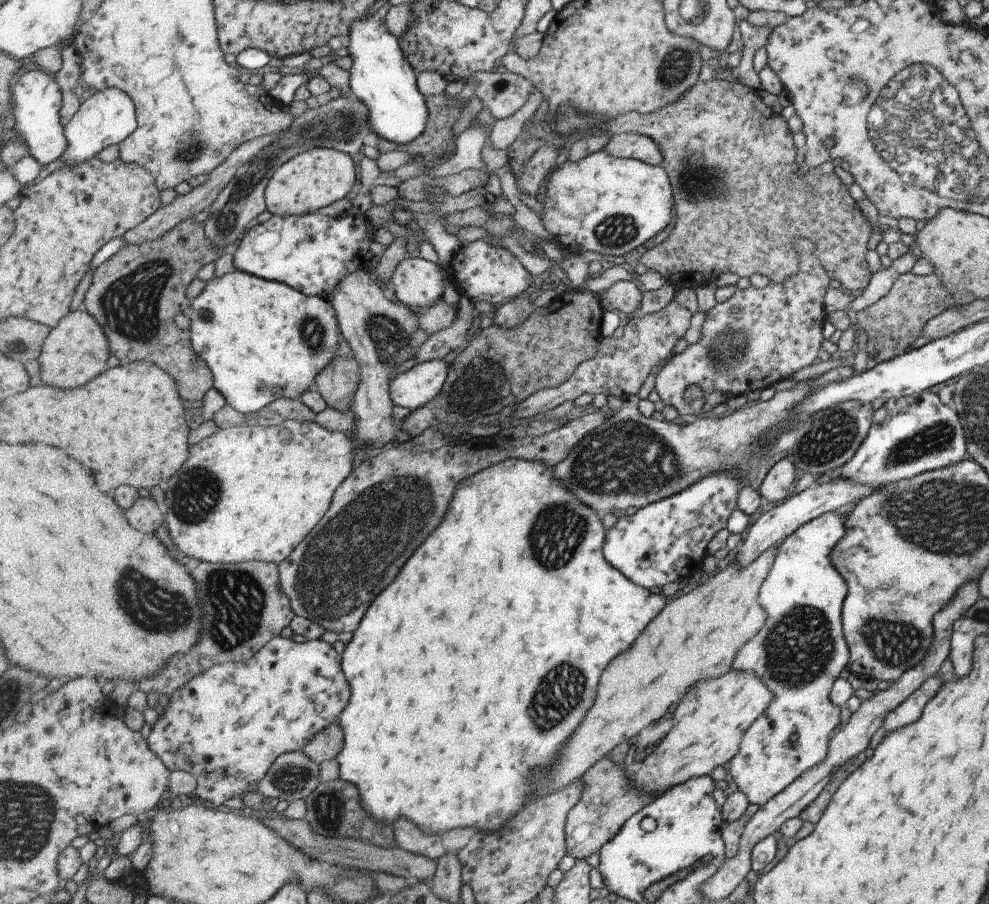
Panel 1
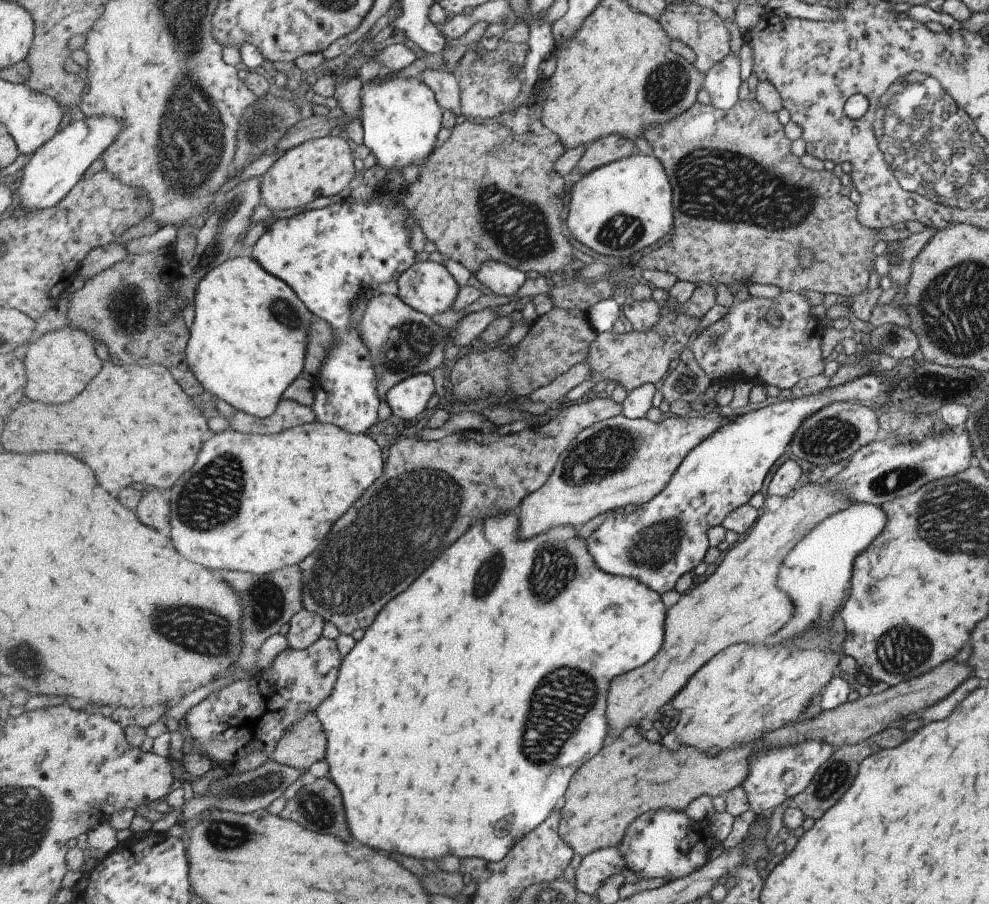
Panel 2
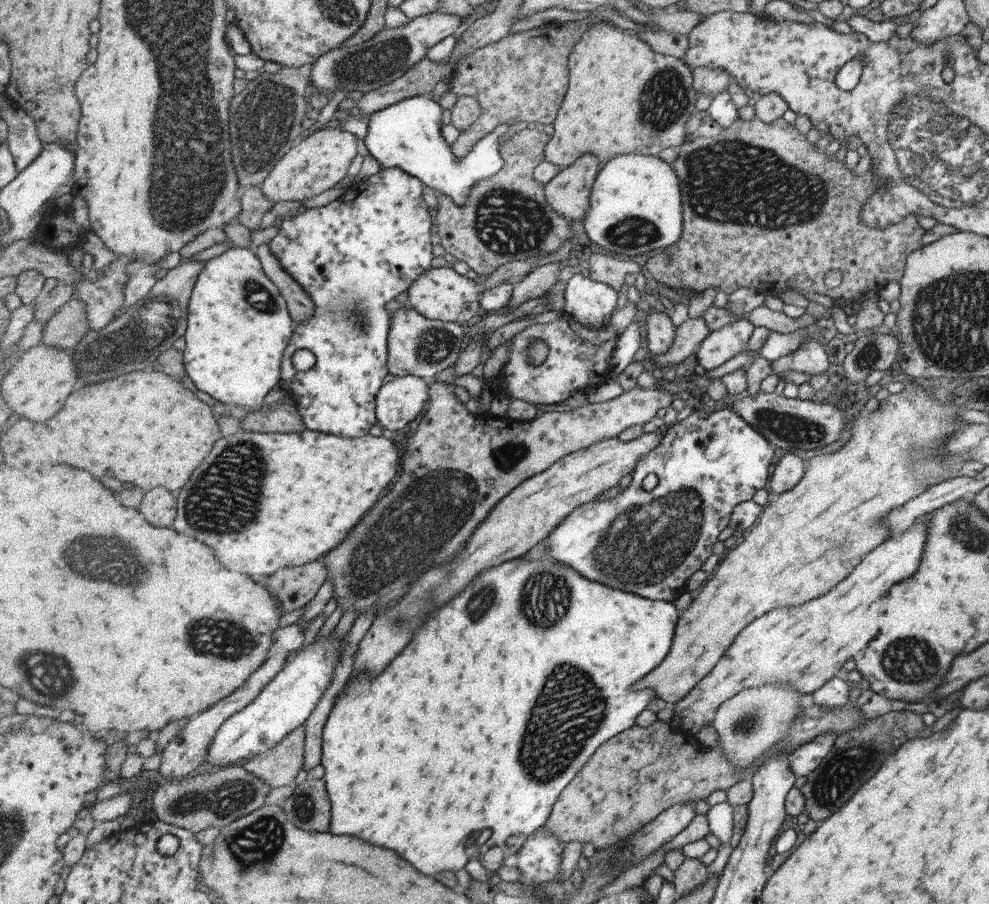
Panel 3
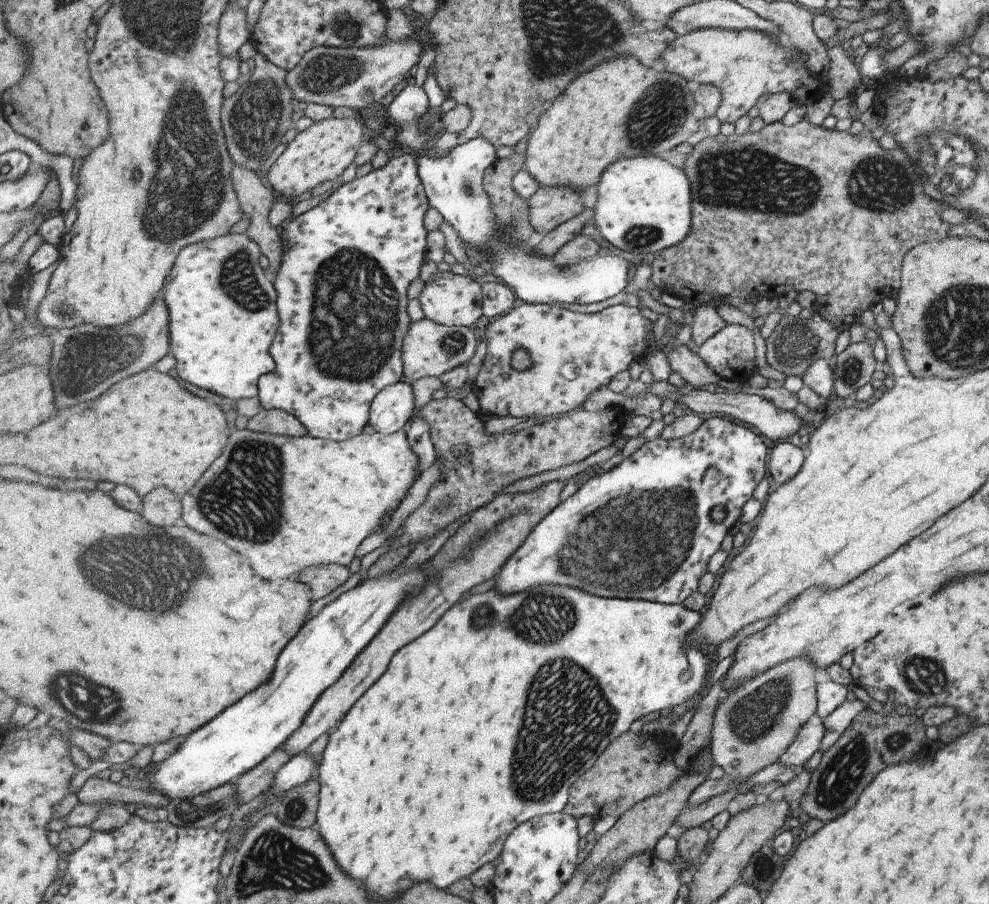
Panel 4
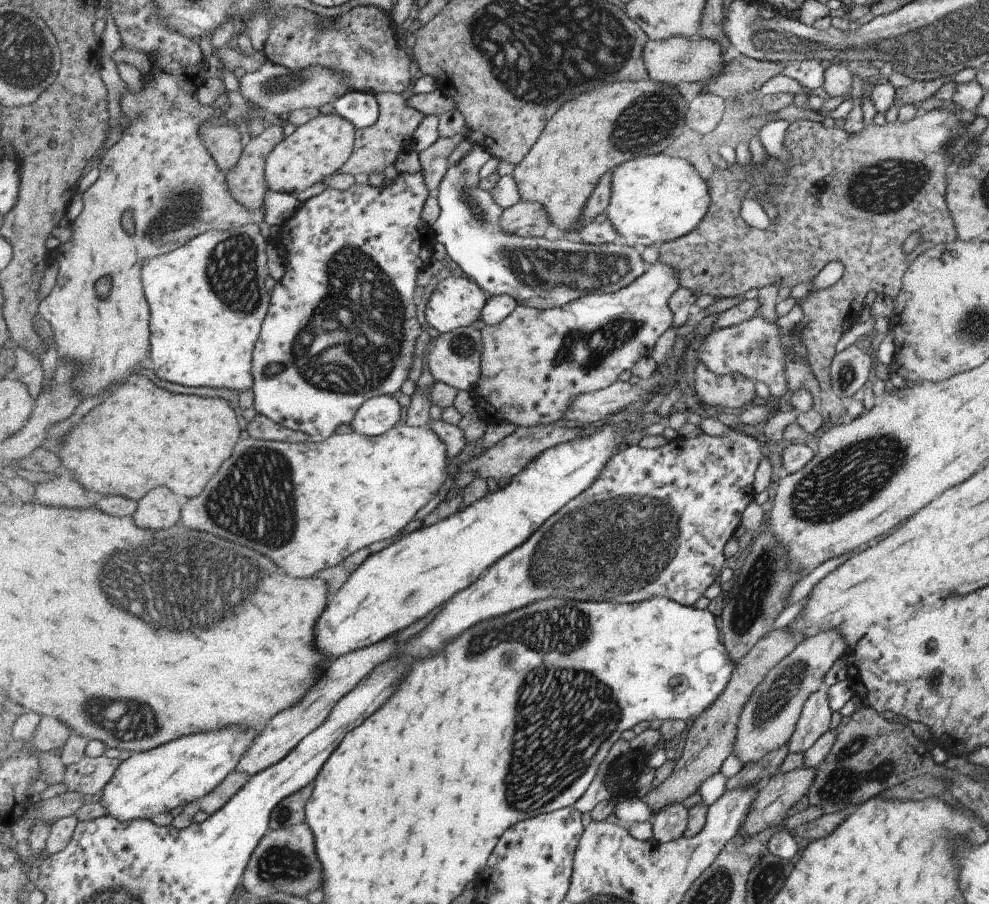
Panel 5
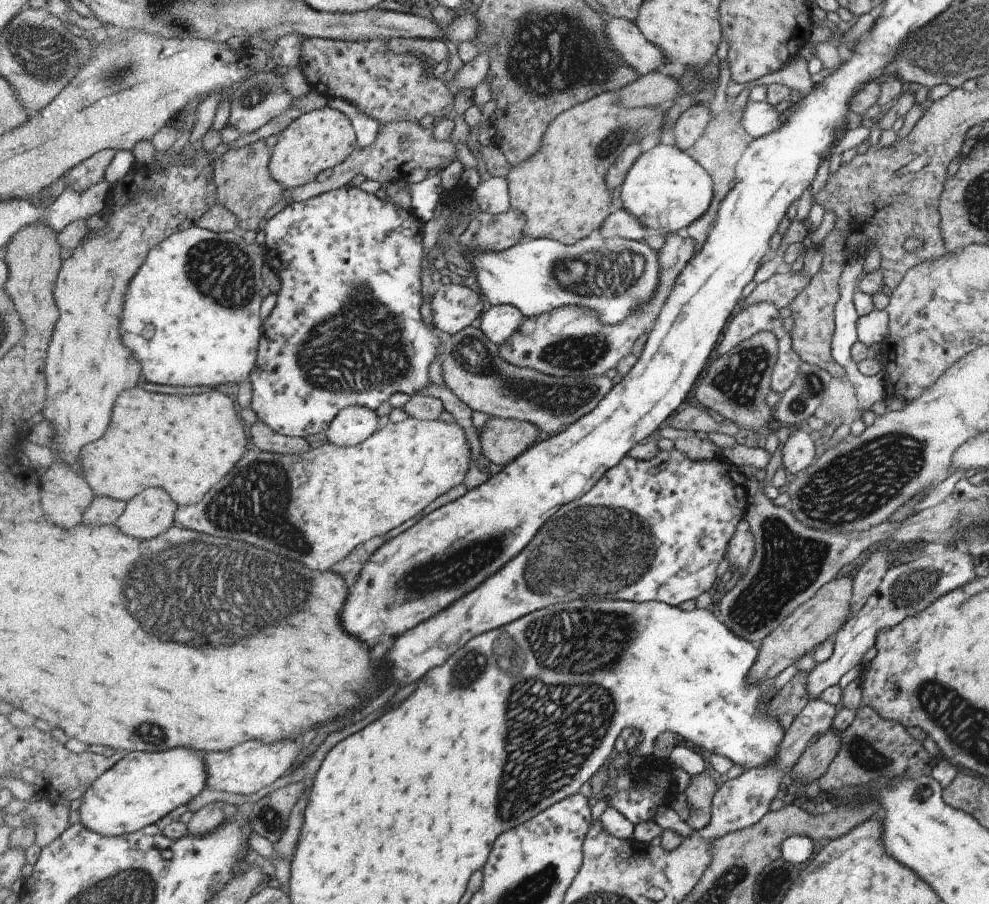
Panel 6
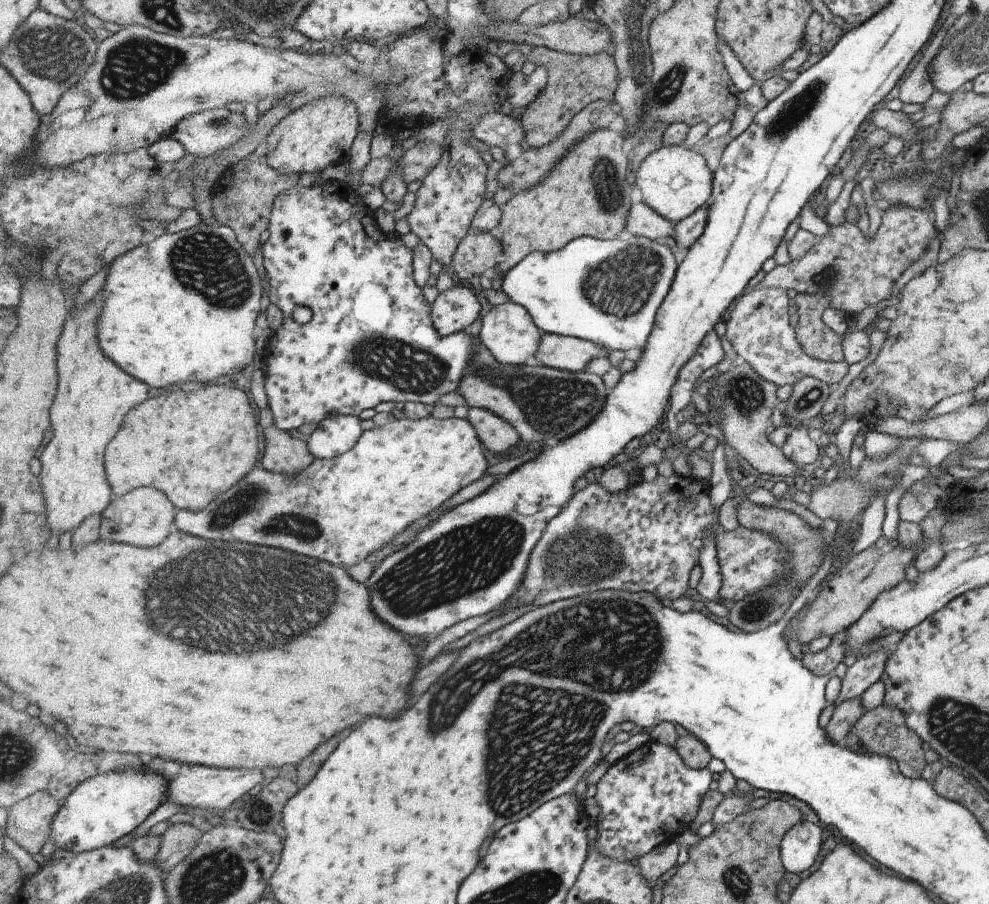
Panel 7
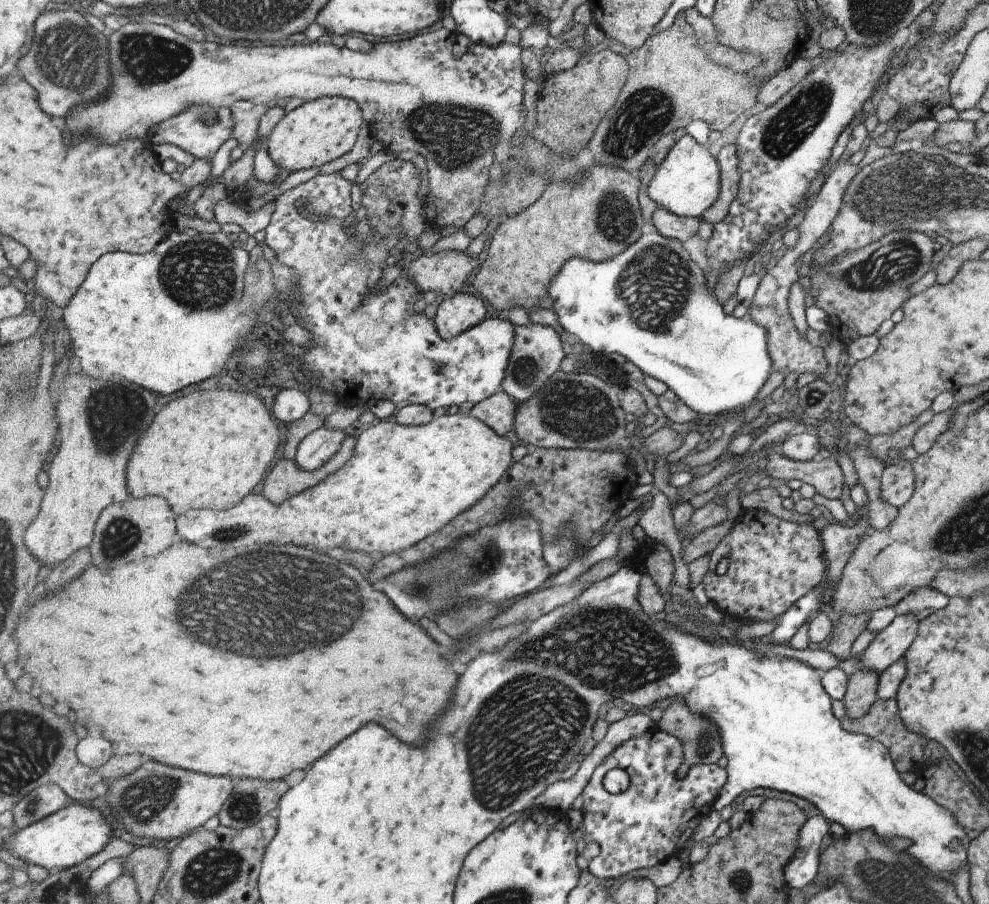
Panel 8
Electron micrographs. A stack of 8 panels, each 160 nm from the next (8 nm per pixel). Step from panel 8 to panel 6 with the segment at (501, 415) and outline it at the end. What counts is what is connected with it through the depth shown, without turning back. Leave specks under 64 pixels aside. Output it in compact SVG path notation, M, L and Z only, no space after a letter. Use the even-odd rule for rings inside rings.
M491 418L491 420L487 421L484 432L483 428L479 430L483 453L496 470L509 466L518 456L521 456L524 452L535 446L535 442L537 442L537 438L539 438L541 432L545 432L545 430L532 422L503 418Z

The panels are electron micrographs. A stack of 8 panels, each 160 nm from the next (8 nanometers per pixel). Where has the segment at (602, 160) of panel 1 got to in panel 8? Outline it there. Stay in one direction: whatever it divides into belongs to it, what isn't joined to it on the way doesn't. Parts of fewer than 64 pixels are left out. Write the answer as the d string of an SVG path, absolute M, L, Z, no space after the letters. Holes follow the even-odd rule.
M681 135L667 156L654 171L647 188L649 197L658 207L665 207L682 217L701 216L713 206L719 188L719 168L716 156L703 146L703 141L690 135Z

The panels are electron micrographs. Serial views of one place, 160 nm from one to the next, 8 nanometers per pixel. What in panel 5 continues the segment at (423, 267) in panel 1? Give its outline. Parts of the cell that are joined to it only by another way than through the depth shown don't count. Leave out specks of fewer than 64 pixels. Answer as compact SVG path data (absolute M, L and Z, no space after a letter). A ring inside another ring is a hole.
M469 277L446 278L431 294L425 317L441 334L470 327L482 318L488 299L486 290Z

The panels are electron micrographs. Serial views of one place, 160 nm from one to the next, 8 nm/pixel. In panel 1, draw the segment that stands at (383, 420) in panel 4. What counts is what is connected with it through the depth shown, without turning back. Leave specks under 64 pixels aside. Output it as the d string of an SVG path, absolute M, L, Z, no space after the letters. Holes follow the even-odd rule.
M435 359L419 363L393 380L390 391L396 405L416 411L429 404L446 383L450 363Z

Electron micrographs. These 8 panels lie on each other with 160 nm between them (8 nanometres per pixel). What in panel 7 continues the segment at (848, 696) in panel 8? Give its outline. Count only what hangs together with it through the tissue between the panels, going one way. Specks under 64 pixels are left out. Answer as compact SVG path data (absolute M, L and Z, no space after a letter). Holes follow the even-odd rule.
M858 698L839 703L832 710L829 720L823 728L826 739L833 744L841 745L846 738L846 734L862 715L862 712L862 706Z

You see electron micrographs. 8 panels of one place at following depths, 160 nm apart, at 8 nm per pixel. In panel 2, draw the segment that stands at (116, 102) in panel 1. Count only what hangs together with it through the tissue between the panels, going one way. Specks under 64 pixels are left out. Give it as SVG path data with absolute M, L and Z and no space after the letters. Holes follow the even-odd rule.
M89 116L63 128L49 142L35 151L26 162L18 188L19 205L30 215L37 209L48 209L62 202L83 178L89 166L118 140L126 122L116 116Z

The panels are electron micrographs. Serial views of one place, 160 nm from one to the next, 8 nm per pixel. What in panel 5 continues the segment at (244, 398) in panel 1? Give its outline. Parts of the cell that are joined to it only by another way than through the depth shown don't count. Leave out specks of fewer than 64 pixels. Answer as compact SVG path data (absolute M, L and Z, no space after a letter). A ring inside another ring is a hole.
M265 186L265 190L267 190L267 194L263 200L264 222L269 225L285 224L302 205L295 194L277 192L269 186ZM255 223L226 231L207 231L173 252L146 261L141 270L141 282L151 308L150 365L158 378L182 385L228 388L238 392L254 387L254 350L270 311L268 242Z

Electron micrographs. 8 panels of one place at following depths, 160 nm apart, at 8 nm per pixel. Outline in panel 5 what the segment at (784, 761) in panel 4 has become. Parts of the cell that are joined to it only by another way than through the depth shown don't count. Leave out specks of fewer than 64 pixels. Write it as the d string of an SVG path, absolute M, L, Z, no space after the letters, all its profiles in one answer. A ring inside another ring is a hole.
M822 684L812 695L808 696L786 744L788 753L804 753L822 734L828 731L832 712L826 699L827 689L828 686Z

